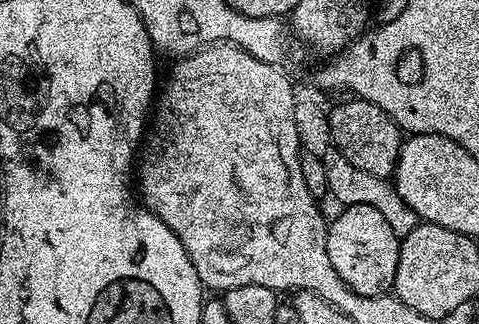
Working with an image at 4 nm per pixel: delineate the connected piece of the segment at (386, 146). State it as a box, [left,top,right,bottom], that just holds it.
[328,98,403,178]

